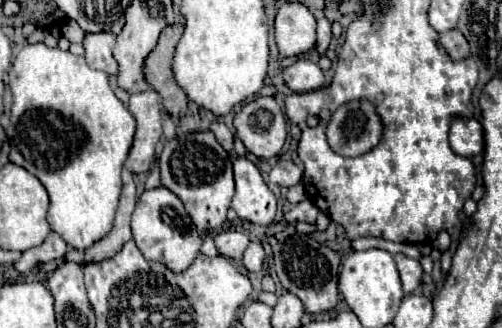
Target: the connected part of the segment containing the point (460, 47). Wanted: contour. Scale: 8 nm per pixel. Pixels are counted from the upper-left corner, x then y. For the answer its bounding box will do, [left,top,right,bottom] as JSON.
[441,30,469,60]

